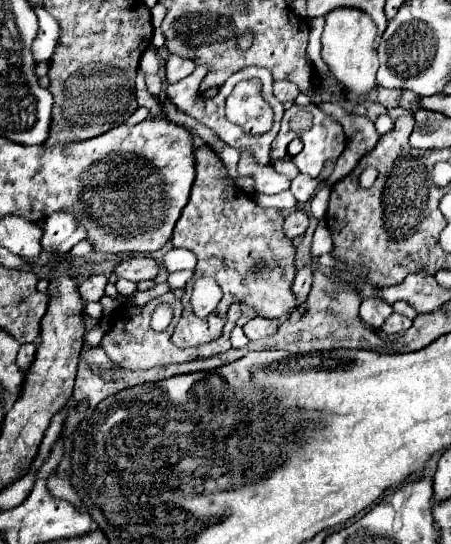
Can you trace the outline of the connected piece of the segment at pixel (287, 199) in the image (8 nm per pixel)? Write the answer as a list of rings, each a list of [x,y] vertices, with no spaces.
[[[290,190],[280,192],[280,194],[272,194],[272,196],[256,192],[256,194],[254,194],[254,200],[256,200],[260,206],[264,206],[264,208],[276,208],[276,210],[280,210],[280,212],[294,210],[294,208],[296,208],[296,204],[298,204]]]

